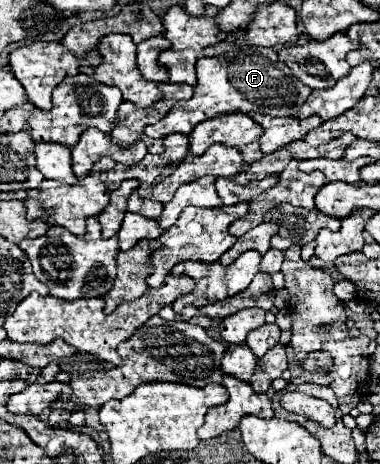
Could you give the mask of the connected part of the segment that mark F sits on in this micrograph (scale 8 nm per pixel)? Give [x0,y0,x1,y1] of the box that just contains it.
[146,46,310,138]

